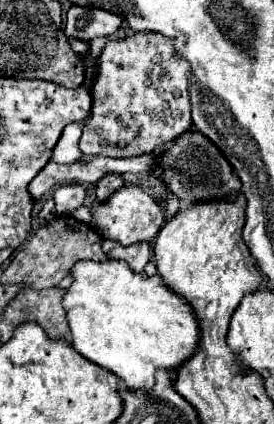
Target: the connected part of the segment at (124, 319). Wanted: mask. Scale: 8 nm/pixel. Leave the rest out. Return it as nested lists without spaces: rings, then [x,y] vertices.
[[[89,259],[77,261],[71,267],[71,275],[73,283],[63,295],[63,309],[71,329],[71,347],[85,355],[91,363],[117,375],[129,389],[139,391],[151,387],[151,383],[155,383],[153,375],[157,369],[175,369],[195,351],[199,341],[199,327],[193,317],[195,313],[187,307],[187,303],[183,303],[183,299],[179,299],[179,295],[167,291],[157,275],[147,277],[145,273],[133,273],[127,263],[111,259],[101,263]]]

